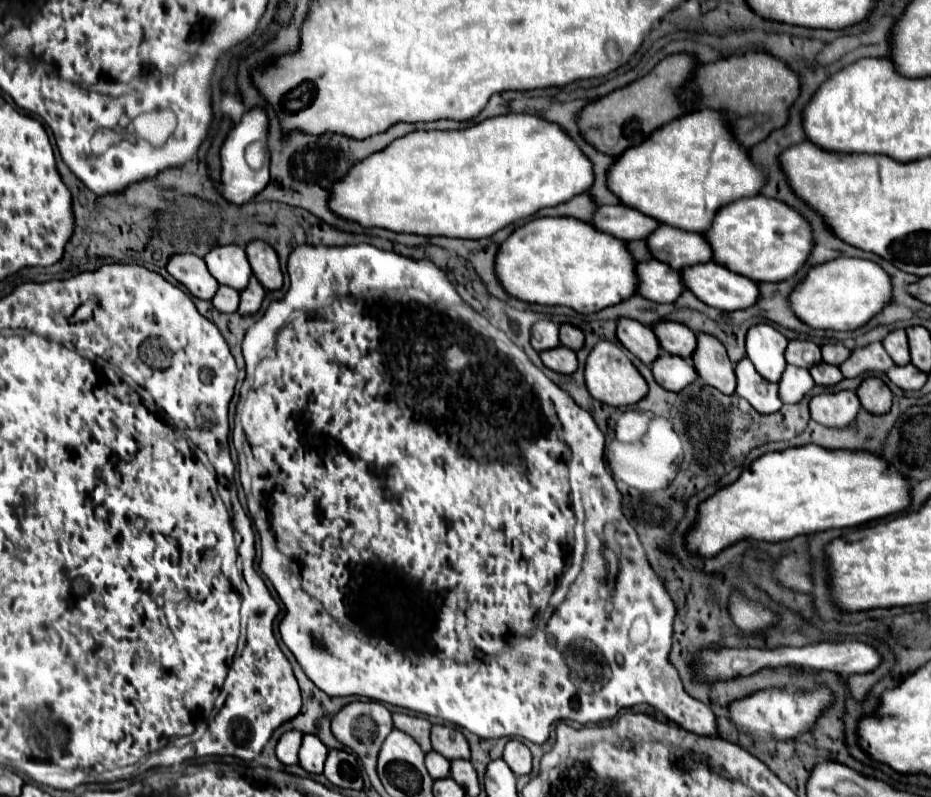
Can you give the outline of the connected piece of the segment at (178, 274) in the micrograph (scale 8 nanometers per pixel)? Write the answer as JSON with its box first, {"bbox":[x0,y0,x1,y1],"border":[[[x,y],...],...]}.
{"bbox":[166,253,218,299],"border":[[[192,253],[174,255],[168,261],[166,271],[198,299],[212,299],[212,295],[218,289],[218,283],[206,269],[204,259],[192,255]]]}

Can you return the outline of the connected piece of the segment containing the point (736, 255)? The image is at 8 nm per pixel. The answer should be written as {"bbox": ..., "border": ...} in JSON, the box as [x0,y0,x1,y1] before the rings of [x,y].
{"bbox":[704,195,812,283],"border":[[[762,195],[738,199],[736,203],[722,207],[704,237],[712,247],[714,263],[724,265],[738,275],[746,275],[756,283],[788,279],[806,263],[812,251],[812,231],[808,221],[788,205]]]}

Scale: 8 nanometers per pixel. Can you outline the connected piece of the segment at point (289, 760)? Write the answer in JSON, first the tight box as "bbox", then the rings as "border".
{"bbox":[276,731,302,765],"border":[[[288,731],[280,737],[276,745],[276,757],[284,765],[294,765],[298,763],[298,749],[302,743],[302,733],[300,731]]]}

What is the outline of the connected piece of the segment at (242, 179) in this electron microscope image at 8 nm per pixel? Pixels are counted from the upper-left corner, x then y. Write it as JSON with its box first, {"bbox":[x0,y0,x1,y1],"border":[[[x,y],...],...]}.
{"bbox":[220,109,270,205],"border":[[[252,109],[248,113],[244,113],[242,121],[236,123],[234,129],[228,133],[228,137],[220,149],[220,155],[222,155],[222,179],[220,179],[222,181],[222,197],[228,203],[244,205],[244,203],[252,201],[268,185],[268,179],[270,179],[268,161],[264,161],[264,165],[260,169],[252,169],[244,159],[246,147],[250,143],[260,143],[266,149],[266,129],[268,129],[266,113],[262,109]]]}

